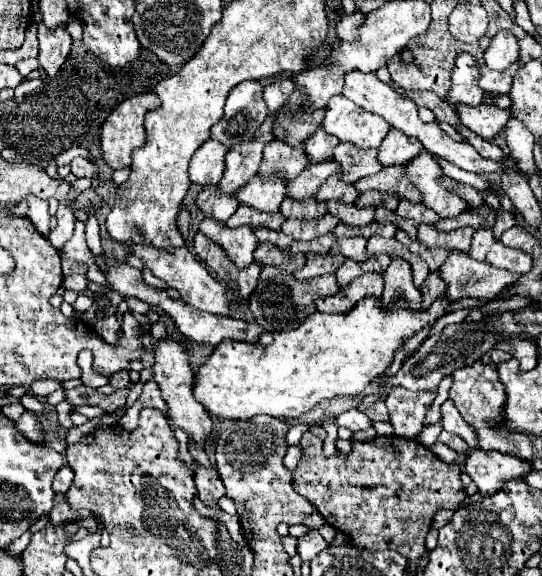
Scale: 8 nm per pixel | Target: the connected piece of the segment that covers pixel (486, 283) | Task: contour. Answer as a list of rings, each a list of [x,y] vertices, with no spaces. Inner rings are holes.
[[[450,251],[448,259],[440,267],[440,277],[446,283],[446,297],[452,301],[462,297],[490,301],[520,275],[508,273],[506,269],[492,269],[492,265],[474,261],[466,253]]]

